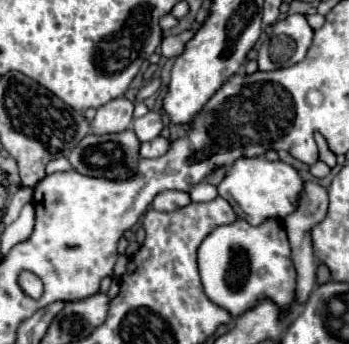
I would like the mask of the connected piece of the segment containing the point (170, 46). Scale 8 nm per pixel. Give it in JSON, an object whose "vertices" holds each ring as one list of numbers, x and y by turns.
{"vertices":[[185,30,177,36,165,36,163,42,160,45,160,51,165,58,177,58,185,52,185,46,187,42,195,36,195,30]]}

